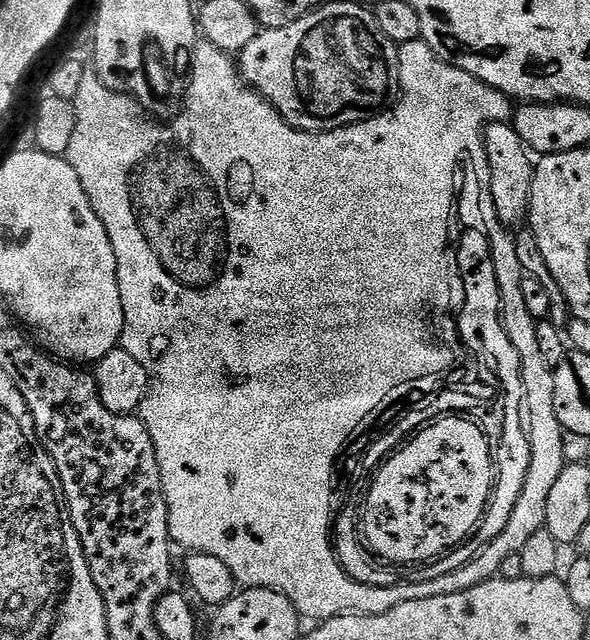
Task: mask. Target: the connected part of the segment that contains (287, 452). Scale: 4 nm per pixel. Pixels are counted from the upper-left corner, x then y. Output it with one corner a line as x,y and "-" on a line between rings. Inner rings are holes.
422,39
399,46
399,51
402,86
399,101
377,117
329,133
303,133
295,129
241,77
237,62
229,54
207,43
197,44
192,54
186,108
177,112
167,123
150,119
133,97
110,91
98,80
95,72
88,71
82,79
82,87
78,87
74,102
76,126
66,154
70,167
74,167
74,175
78,175
82,183
82,191
86,191
86,199
90,199
90,207
94,207
98,219
102,219
102,227
106,227
106,235
110,235
110,243
114,247
118,291
122,295
124,312
120,345
127,353
134,355
142,367
146,367
150,378
148,393
140,404
138,416
150,431
150,439
154,439
162,491
168,508
168,530
173,542
179,548
181,545
184,551
222,559
222,563
226,563
226,567
238,575
243,588
269,589
286,595
286,599
294,603
301,618
308,620
309,617
312,623
329,621
332,617
346,617
349,613
385,613
414,599
454,595
458,591
481,585
483,581
491,581
499,574
501,563
510,555
520,553
522,547
526,547
530,535
544,528
550,490
554,488
554,482
558,480
558,475
562,475
566,464
566,434
554,412
556,374
542,355
536,330
537,318
530,315
522,296
525,274
515,250
513,234
498,219
498,211
494,211
494,195
490,195
490,163
486,159
482,134
489,123
508,123
513,120
513,102
494,87
474,79
474,75
434,55
434,51
430,51
-
471,209
476,209
480,216
485,234
470,225
-
499,322
504,324
510,339
508,349
514,351
508,353
508,349
500,349
500,357
496,357
496,324
-
484,349
492,353
492,363
490,359
480,357
-
496,361
504,361
504,365
499,365
499,373
503,374
504,389
508,389
508,434
504,437
504,453
500,453
498,459
500,477
492,487
488,524
481,534
480,551
471,560
461,556
463,568
455,569
450,575
442,575
430,583
374,587
350,579
336,557
330,534
334,529
334,478
338,473
340,453
352,438
356,421
364,421
364,417
368,417
368,413
372,413
372,409
376,409
376,405
380,405
380,401
384,401
384,397
388,397
396,385
404,385
404,381
418,377
416,385
408,385
408,393
400,393
400,401
384,401
384,412
396,407
426,407
422,413
430,417
430,427
444,425
444,421
464,421
464,425
472,425
476,433
482,433
478,417
480,411
496,411
496,367
492,367

